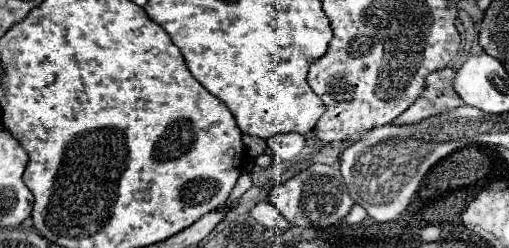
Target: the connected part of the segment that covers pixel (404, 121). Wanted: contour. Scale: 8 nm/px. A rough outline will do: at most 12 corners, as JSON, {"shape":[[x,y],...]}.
{"shape":[[455,69],[427,77],[423,95],[393,125],[419,123],[463,105]]}

